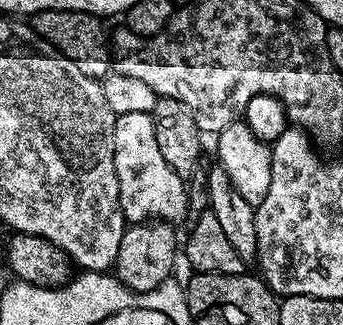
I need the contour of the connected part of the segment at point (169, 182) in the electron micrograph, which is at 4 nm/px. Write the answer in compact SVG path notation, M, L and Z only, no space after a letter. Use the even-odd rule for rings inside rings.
M151 113L124 114L115 119L114 161L120 210L130 224L175 222L185 214L187 181L164 162L164 154L160 154L160 146L156 146Z

